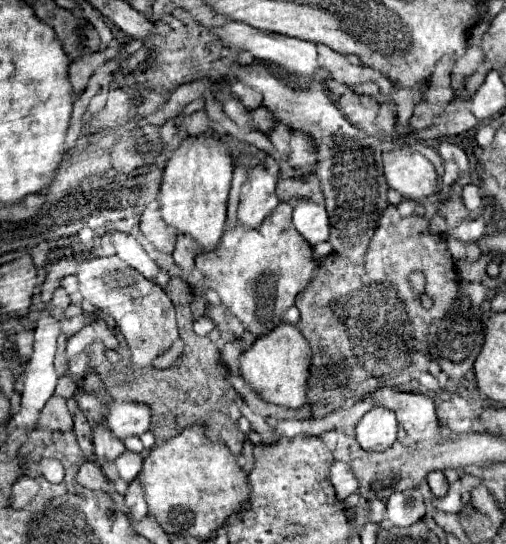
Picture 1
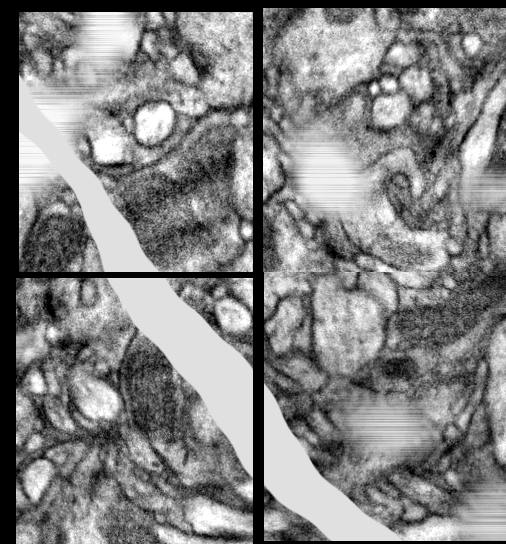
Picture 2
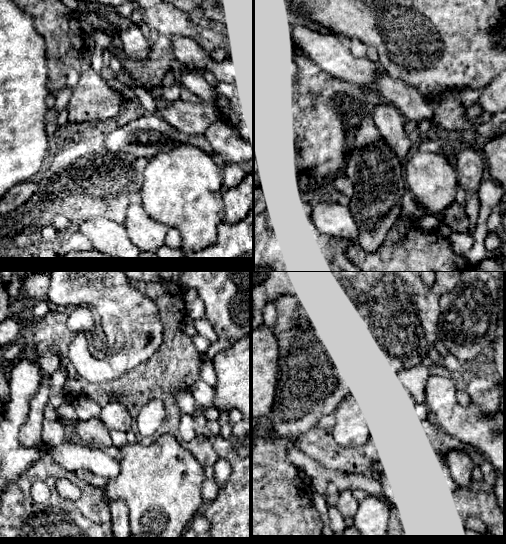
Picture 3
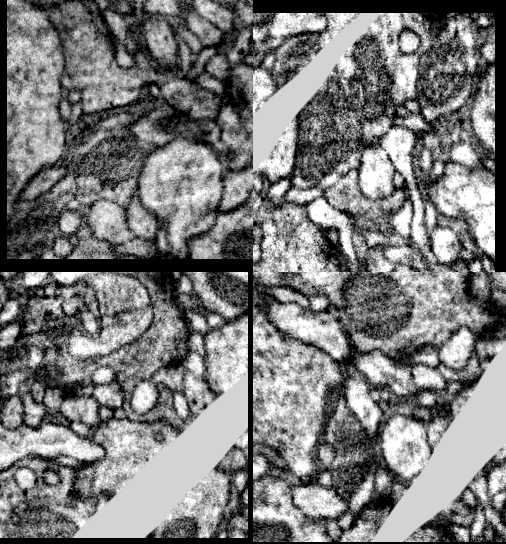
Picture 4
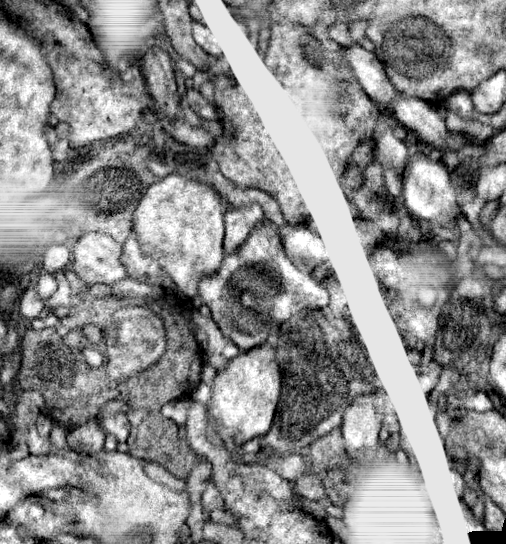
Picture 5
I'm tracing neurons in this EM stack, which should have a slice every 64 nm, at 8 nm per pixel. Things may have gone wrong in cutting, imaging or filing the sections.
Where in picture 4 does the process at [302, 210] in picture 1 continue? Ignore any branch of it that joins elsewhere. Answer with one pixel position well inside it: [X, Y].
[315, 501]

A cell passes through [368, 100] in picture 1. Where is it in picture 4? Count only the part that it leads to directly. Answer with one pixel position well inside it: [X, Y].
[356, 390]

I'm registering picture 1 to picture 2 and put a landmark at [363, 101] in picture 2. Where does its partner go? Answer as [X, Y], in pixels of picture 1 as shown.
[157, 430]

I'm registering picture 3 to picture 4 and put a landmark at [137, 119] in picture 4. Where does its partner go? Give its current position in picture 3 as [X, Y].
[125, 133]

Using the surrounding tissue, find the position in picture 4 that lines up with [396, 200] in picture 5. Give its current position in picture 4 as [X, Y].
[378, 467]

